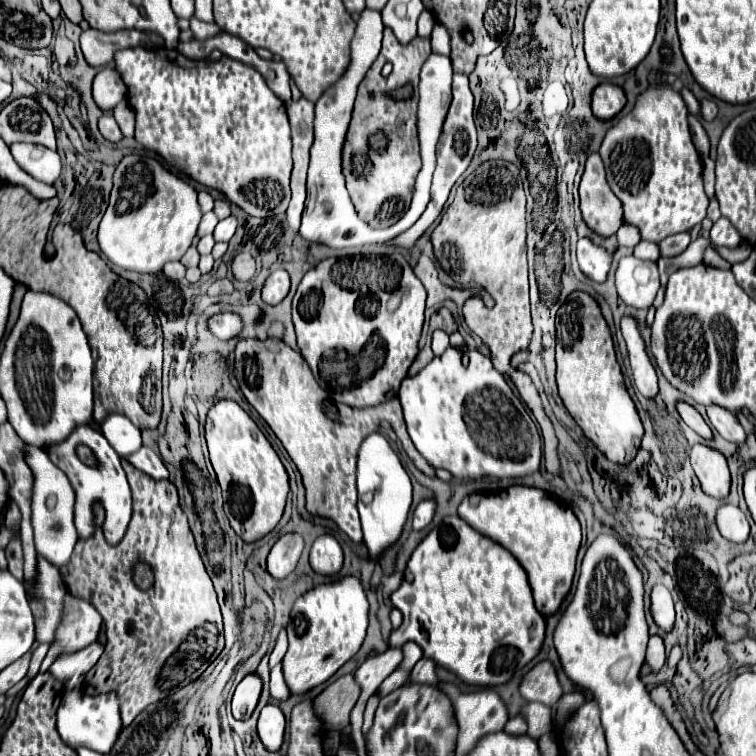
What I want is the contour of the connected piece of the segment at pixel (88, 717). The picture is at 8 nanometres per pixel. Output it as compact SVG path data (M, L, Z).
M71 692L65 694L59 710L57 710L57 730L61 740L71 746L87 746L95 752L107 754L121 730L121 718L119 718L119 696L117 694L105 694L105 696L85 696L83 692Z

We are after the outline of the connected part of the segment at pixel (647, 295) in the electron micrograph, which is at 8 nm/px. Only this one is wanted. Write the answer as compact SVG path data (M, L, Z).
M625 256L619 260L615 280L621 300L633 308L649 308L659 290L657 264L635 256Z

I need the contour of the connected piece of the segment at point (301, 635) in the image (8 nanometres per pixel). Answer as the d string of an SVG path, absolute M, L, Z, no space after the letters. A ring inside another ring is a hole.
M343 576L337 582L319 584L295 600L287 624L289 648L283 658L283 674L291 694L305 694L323 684L359 652L369 624L367 614L367 592L355 576Z

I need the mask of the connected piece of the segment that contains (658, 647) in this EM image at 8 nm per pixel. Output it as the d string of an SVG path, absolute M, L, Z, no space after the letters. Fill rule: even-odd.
M651 636L649 638L649 644L647 644L647 656L645 656L645 664L651 668L653 674L657 674L663 664L667 662L667 656L665 656L665 646L663 646L663 640L659 636Z

